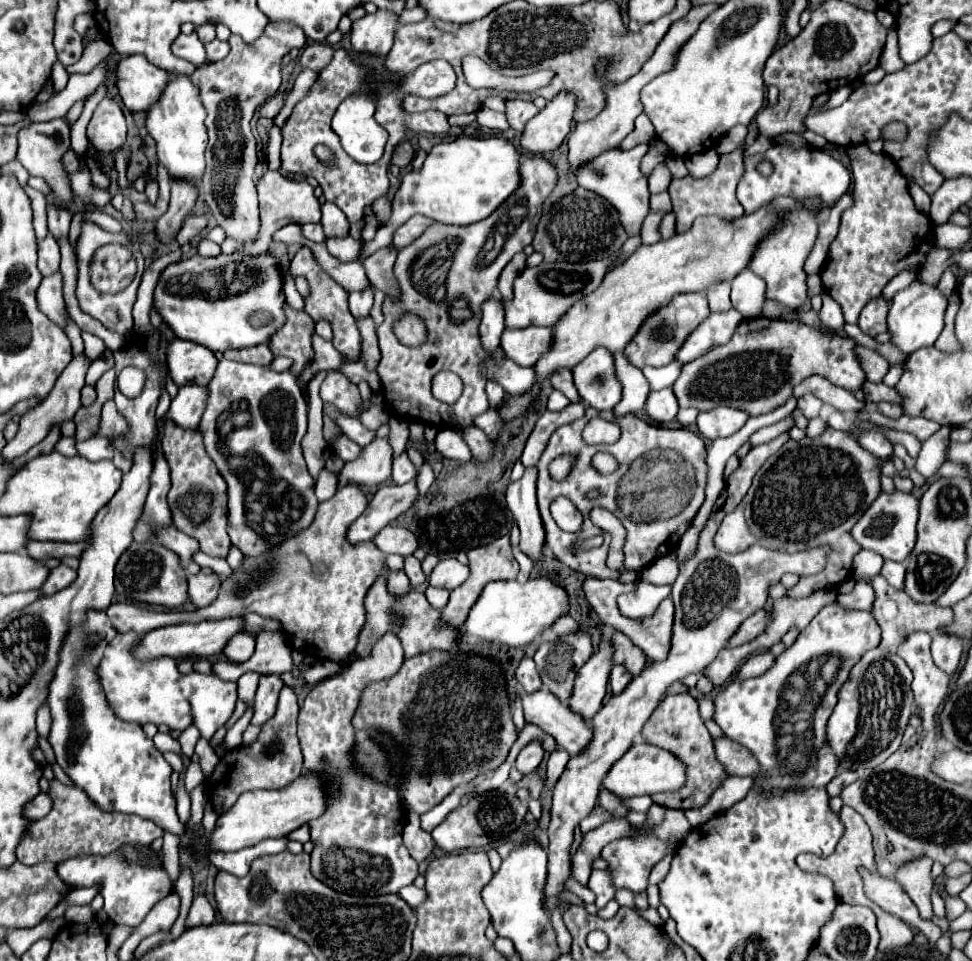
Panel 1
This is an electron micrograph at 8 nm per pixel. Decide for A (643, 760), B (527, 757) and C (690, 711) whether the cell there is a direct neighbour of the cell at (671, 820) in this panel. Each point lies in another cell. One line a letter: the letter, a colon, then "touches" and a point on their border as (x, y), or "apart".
A: apart
B: apart
C: touches (675, 808)

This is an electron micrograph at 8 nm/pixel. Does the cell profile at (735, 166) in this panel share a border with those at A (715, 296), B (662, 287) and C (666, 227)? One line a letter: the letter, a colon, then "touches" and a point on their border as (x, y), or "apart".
A: apart
B: touches (708, 215)
C: touches (674, 222)

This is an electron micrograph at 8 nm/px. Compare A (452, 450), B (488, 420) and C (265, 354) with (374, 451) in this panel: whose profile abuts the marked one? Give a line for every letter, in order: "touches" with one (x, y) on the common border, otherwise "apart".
A: apart
B: apart
C: apart

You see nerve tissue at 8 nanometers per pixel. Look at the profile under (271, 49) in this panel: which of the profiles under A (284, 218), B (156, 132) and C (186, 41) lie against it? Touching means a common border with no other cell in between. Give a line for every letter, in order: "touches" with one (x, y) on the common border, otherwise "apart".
A: touches (259, 220)
B: touches (204, 125)
C: touches (204, 66)

